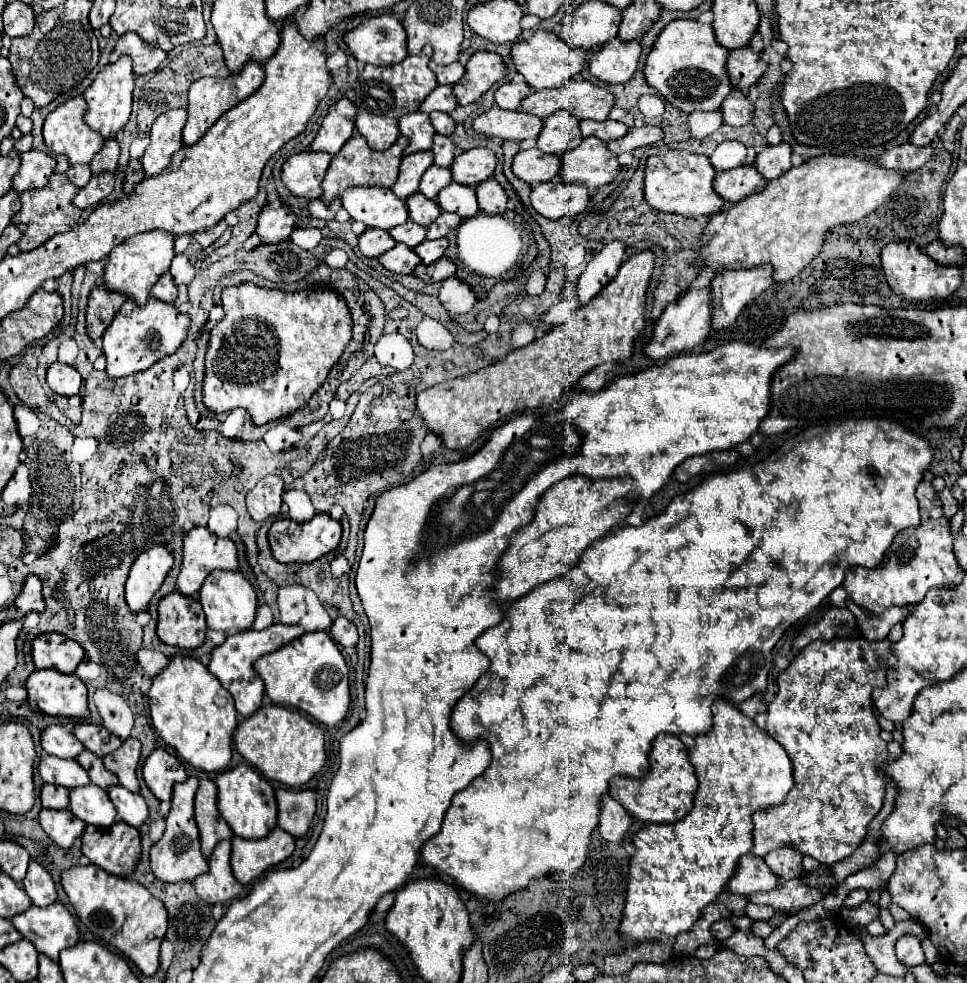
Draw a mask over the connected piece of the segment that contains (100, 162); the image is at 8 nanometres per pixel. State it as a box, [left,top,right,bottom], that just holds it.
[91,138,119,174]

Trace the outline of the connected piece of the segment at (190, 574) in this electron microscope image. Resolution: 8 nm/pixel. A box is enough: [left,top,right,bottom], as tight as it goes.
[177,526,239,596]

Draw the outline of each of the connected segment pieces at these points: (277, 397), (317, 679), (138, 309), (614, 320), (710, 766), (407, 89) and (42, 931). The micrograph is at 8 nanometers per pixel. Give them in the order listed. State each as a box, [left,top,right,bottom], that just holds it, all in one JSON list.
[[203,282,351,426],[255,632,351,726],[103,298,191,378],[417,250,657,450],[619,700,793,952],[357,46,437,150],[13,902,79,960]]

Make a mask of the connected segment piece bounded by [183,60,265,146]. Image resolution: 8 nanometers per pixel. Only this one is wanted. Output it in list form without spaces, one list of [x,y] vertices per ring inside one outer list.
[[[249,60],[241,72],[237,74],[229,74],[227,78],[201,78],[197,82],[191,84],[189,88],[189,116],[187,116],[187,124],[183,128],[183,138],[185,138],[185,144],[191,146],[195,144],[213,124],[215,120],[227,112],[229,108],[233,108],[235,104],[239,104],[241,100],[245,100],[247,96],[251,96],[261,84],[263,84],[263,78],[265,78],[265,72],[263,72],[263,66],[257,62],[257,60]]]

